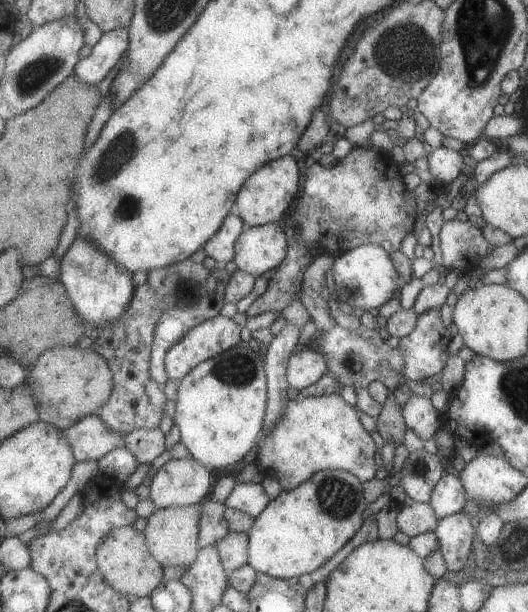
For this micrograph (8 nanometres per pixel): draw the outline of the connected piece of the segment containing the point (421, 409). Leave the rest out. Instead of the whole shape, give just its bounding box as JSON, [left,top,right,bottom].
[402,393,442,441]

